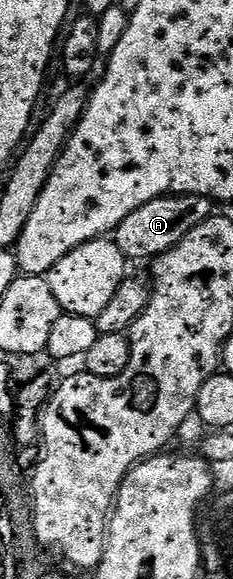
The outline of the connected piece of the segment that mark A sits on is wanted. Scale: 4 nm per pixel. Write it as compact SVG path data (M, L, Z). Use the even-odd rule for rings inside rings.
M161 196L152 202L144 202L120 226L116 226L112 233L112 239L116 247L126 255L127 261L147 260L153 262L163 256L168 250L175 248L178 243L188 235L200 222L204 222L210 216L215 215L215 201L207 196Z

